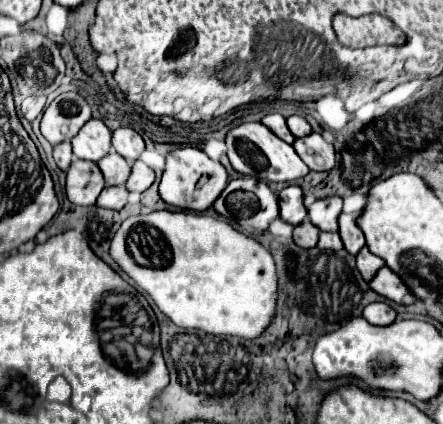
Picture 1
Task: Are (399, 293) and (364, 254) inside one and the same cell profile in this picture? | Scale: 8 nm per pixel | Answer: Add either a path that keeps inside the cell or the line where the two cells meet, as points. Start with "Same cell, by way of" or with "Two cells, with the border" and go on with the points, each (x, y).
Two cells, with the border (369, 283), (370, 280), (372, 280), (373, 275), (376, 275), (376, 272), (378, 272), (378, 270), (380, 270), (380, 268), (385, 265)

